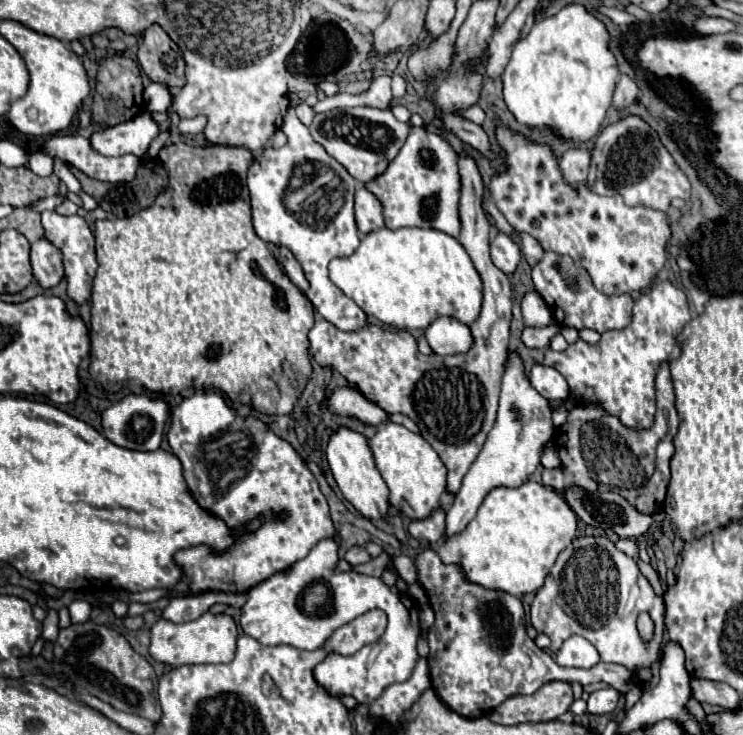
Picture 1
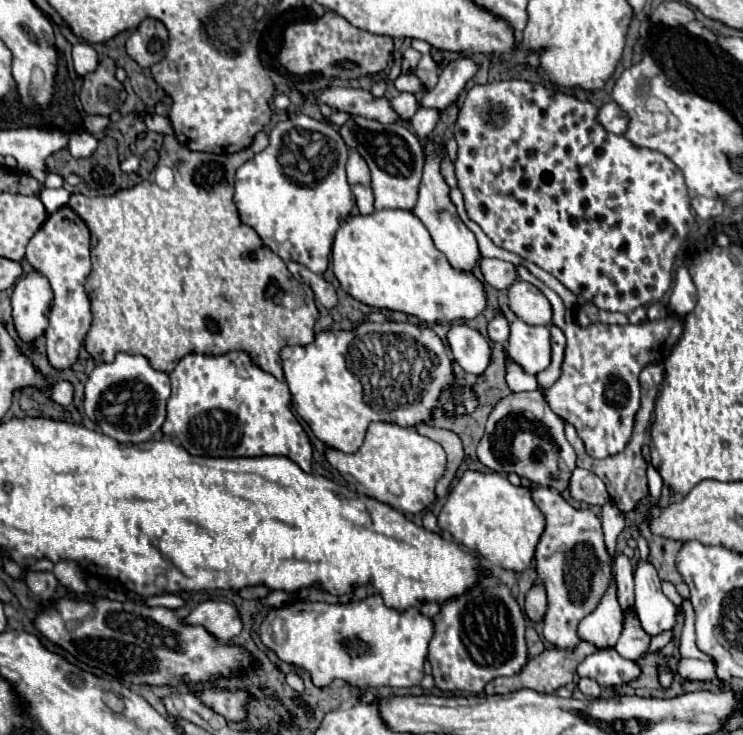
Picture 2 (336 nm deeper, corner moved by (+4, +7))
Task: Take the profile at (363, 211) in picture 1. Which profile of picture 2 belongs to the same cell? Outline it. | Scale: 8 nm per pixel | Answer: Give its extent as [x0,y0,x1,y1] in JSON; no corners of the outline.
[347,150,373,214]

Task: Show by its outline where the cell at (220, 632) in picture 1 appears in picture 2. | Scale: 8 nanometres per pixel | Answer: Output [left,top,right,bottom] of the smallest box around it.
[183,600,241,642]

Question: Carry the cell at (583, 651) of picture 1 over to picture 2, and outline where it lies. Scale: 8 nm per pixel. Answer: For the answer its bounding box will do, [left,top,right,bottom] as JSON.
[577,648,639,686]

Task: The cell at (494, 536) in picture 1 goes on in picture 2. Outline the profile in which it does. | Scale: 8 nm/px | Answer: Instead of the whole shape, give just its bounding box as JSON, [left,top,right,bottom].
[439,470,545,572]

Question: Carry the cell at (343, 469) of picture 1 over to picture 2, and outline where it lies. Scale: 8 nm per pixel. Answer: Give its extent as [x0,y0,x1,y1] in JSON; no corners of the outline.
[281,322,453,454]

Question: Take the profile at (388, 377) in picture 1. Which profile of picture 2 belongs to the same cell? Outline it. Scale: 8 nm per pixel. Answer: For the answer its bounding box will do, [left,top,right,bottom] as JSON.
[439,382,479,418]

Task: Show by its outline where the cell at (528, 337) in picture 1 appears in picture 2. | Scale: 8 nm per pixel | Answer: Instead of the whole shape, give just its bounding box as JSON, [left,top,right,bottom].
[487,316,509,342]

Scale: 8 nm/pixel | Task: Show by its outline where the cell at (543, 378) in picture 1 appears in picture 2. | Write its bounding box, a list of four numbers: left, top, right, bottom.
[507,320,551,374]

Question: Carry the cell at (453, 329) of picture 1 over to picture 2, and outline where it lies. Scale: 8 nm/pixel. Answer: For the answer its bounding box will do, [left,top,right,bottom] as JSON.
[447,324,491,374]

